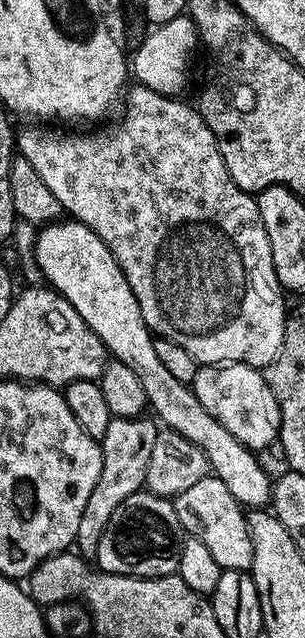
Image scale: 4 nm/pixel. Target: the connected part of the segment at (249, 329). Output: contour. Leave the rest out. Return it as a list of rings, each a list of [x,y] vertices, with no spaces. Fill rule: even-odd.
[[[145,84],[136,85],[138,86],[132,87],[133,85],[131,85],[129,89],[125,91],[124,103],[126,102],[126,111],[123,112],[122,119],[120,119],[115,126],[110,126],[107,130],[98,130],[95,134],[49,134],[46,130],[26,130],[22,134],[21,131],[16,138],[17,149],[20,151],[21,157],[26,158],[28,164],[32,164],[32,168],[36,168],[36,172],[40,172],[40,180],[44,180],[44,184],[48,184],[48,188],[52,188],[52,196],[56,196],[56,200],[62,206],[63,211],[73,219],[85,223],[86,226],[96,231],[100,238],[104,240],[104,244],[114,253],[114,259],[120,264],[120,268],[124,272],[124,276],[128,280],[128,284],[132,288],[136,300],[140,304],[140,312],[144,316],[148,328],[157,335],[157,337],[167,338],[176,344],[180,344],[180,348],[187,350],[187,352],[203,366],[221,366],[227,362],[239,362],[240,364],[265,368],[269,366],[271,360],[282,351],[282,341],[284,340],[286,319],[288,317],[288,306],[286,310],[287,295],[284,293],[282,285],[278,282],[276,268],[272,264],[272,248],[268,244],[268,232],[264,232],[264,224],[260,220],[260,208],[258,207],[255,195],[247,194],[246,191],[239,188],[232,180],[232,176],[224,164],[224,156],[220,152],[218,142],[214,139],[214,133],[208,128],[208,124],[202,119],[201,113],[199,113],[195,107],[193,110],[188,103],[181,102],[183,100],[181,97],[164,94],[162,91],[154,89],[152,86]]]

